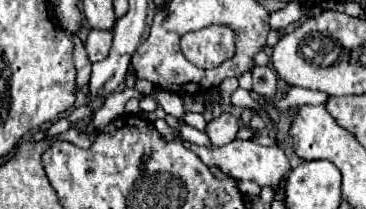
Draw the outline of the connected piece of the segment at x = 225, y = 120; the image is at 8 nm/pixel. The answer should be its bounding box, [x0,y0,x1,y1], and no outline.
[206,112,240,146]

